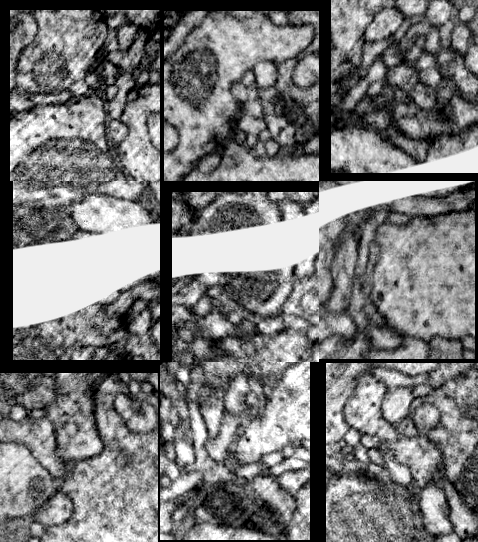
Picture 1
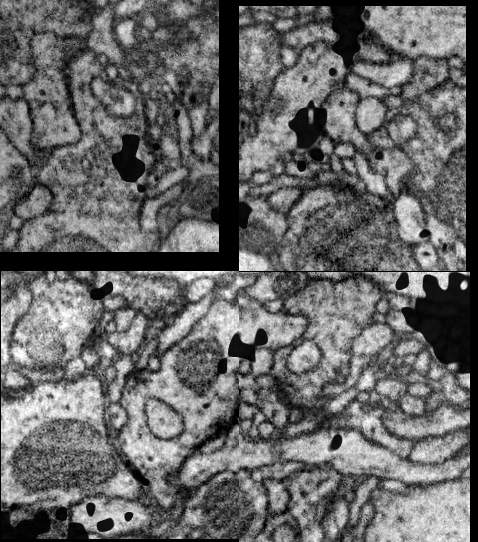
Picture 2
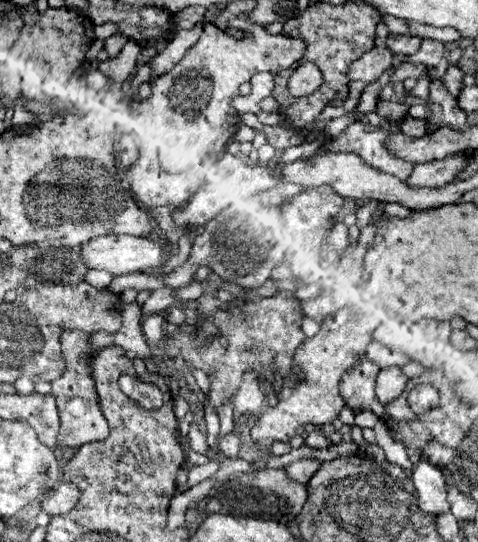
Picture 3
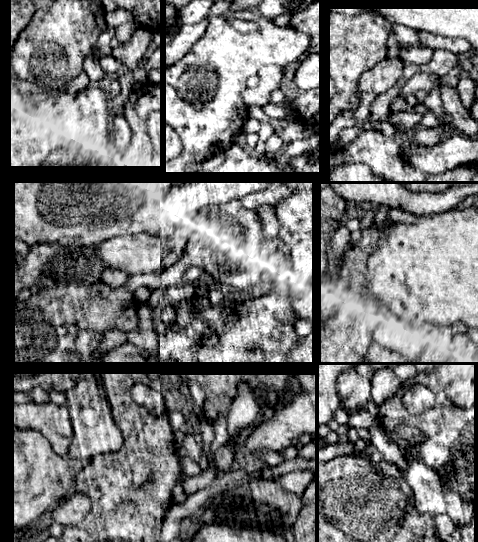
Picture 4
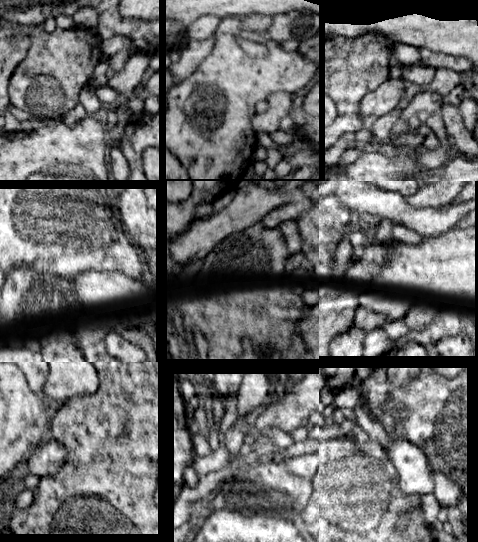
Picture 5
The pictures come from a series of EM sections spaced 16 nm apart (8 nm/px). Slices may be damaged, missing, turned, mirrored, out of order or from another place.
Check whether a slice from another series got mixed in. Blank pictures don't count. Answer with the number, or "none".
none

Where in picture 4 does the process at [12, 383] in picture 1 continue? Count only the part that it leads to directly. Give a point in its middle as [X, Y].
[38, 338]

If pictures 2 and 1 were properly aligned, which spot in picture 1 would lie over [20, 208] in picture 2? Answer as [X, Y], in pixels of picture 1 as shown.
[40, 516]

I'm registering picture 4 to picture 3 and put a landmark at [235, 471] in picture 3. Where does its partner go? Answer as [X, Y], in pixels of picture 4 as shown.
[230, 482]

